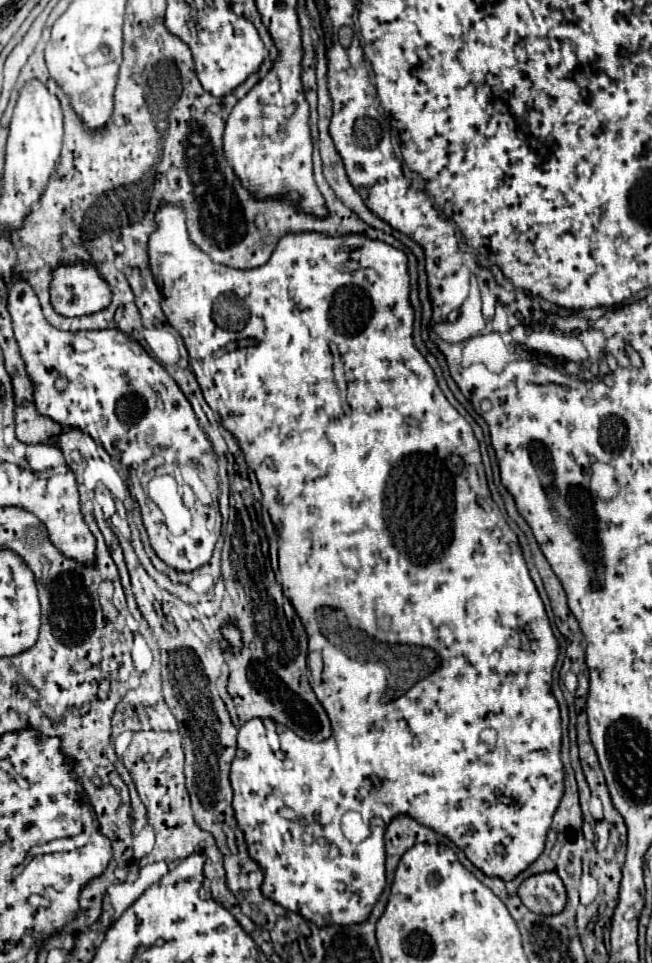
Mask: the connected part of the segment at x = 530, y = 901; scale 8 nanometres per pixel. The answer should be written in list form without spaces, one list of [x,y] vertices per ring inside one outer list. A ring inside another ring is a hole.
[[[555,872],[535,874],[519,886],[519,898],[535,914],[559,914],[565,906],[565,886]]]

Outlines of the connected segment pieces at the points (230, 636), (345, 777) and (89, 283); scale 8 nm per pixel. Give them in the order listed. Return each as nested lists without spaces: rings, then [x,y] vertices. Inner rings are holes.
[[[225,626],[221,632],[223,632],[225,640],[231,644],[231,648],[237,652],[241,648],[241,632],[235,626]]]
[[[163,204],[155,212],[155,224],[157,228],[151,232],[147,246],[149,268],[155,274],[157,286],[163,294],[161,308],[169,324],[183,336],[191,370],[197,376],[207,404],[211,410],[219,412],[223,426],[237,436],[241,450],[245,452],[247,466],[259,480],[263,502],[277,502],[279,568],[276,580],[280,585],[283,584],[283,594],[295,606],[307,636],[321,636],[319,640],[311,640],[311,648],[321,650],[323,656],[321,682],[313,684],[313,690],[329,714],[333,736],[323,742],[307,742],[295,736],[289,728],[276,727],[271,719],[265,719],[263,724],[261,718],[245,722],[237,734],[239,756],[235,756],[231,764],[233,810],[237,826],[245,834],[249,854],[265,874],[261,886],[263,896],[281,904],[285,910],[301,914],[319,928],[327,924],[349,926],[365,922],[385,888],[383,834],[387,824],[399,814],[407,814],[419,824],[447,836],[487,876],[513,880],[543,852],[551,818],[563,796],[565,772],[559,754],[561,716],[557,700],[551,696],[551,674],[559,654],[559,640],[553,636],[543,602],[523,560],[517,536],[507,526],[499,506],[491,498],[487,478],[483,474],[479,440],[475,438],[469,422],[449,404],[435,380],[433,368],[415,348],[415,312],[409,302],[411,284],[407,272],[407,254],[371,238],[363,238],[361,246],[351,246],[353,238],[349,240],[349,236],[333,238],[321,232],[295,232],[285,234],[279,240],[267,264],[253,270],[235,270],[213,262],[203,250],[199,250],[199,246],[191,242],[183,206]],[[337,364],[341,364],[345,392],[341,392],[341,382],[337,380]],[[485,728],[493,728],[497,732],[495,744],[481,742],[481,732]],[[281,806],[291,806],[297,810],[299,820],[291,822],[281,818],[277,812]],[[347,810],[357,810],[363,816],[363,822],[371,828],[369,838],[355,846],[343,836],[339,828],[339,818]],[[301,832],[307,832],[313,838],[329,840],[339,848],[339,856],[329,864],[307,864],[307,846],[301,844]]]
[[[59,264],[53,272],[51,280],[51,304],[53,308],[63,314],[63,316],[83,316],[91,312],[99,312],[111,302],[111,288],[109,284],[99,276],[97,268],[77,264],[77,266],[67,266]]]

